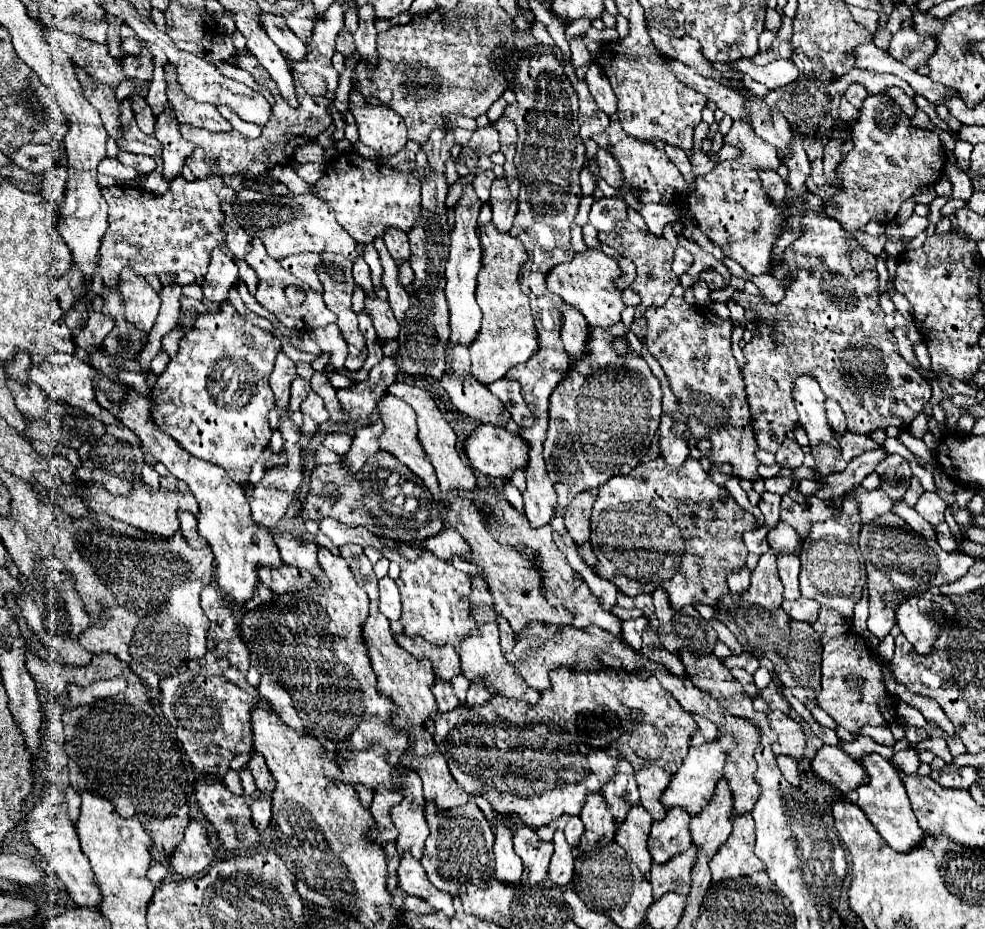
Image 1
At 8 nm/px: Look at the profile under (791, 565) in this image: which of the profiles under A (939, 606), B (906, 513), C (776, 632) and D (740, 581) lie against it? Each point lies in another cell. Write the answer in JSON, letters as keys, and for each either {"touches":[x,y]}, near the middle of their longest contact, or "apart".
{"A":"apart","B":"apart","C":{"touches":[780,577]},"D":"apart"}

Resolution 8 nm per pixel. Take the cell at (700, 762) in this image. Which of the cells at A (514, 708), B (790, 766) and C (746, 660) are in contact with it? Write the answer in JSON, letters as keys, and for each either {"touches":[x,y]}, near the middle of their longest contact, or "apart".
{"A":{"touches":[683,761]},"B":"apart","C":"apart"}

